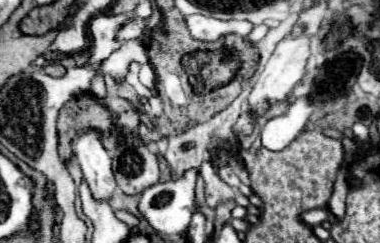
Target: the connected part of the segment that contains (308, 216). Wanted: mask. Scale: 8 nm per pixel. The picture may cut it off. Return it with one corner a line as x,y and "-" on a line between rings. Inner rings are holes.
312,209
312,211
306,211
300,215
300,221
306,223
308,227
316,227
326,219
328,219
328,209

